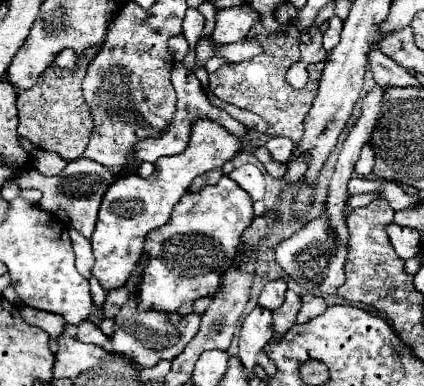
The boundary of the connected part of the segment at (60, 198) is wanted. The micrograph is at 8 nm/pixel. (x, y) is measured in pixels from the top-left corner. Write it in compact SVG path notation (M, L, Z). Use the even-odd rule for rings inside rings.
M79 158L75 162L69 162L61 174L57 176L43 176L37 168L25 168L19 172L17 176L17 184L19 188L37 188L43 192L43 198L39 202L39 208L43 208L45 212L67 212L71 226L69 226L69 236L77 254L77 270L89 278L92 276L93 254L91 254L91 242L87 238L91 238L95 222L97 222L97 212L99 212L99 204L103 200L103 194L107 190L107 186L117 178L117 174L105 170L101 164L95 164L89 158Z

